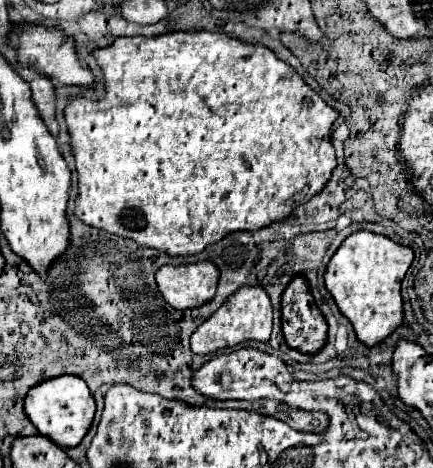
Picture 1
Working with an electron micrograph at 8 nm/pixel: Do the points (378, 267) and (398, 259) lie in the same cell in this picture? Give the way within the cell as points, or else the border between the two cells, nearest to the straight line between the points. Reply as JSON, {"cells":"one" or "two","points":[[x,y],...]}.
{"cells":"one","points":[[397,256]]}

